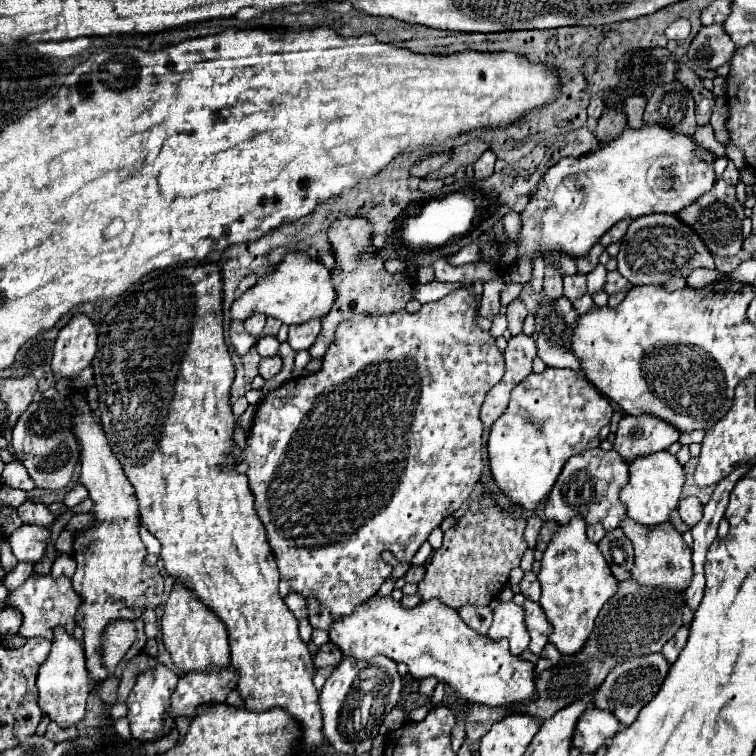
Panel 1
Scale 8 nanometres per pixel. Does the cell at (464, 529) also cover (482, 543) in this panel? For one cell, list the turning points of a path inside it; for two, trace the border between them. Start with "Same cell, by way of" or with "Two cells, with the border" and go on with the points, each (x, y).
Same cell, by way of (477, 532)

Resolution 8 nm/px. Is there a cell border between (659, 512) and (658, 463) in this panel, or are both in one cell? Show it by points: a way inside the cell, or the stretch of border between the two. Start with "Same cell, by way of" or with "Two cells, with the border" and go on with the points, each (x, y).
Same cell, by way of (661, 512), (657, 483), (666, 467)

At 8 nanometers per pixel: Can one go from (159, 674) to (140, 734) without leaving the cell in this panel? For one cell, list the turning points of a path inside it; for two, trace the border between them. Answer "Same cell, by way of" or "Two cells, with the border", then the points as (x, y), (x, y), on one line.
Same cell, by way of (156, 690)

